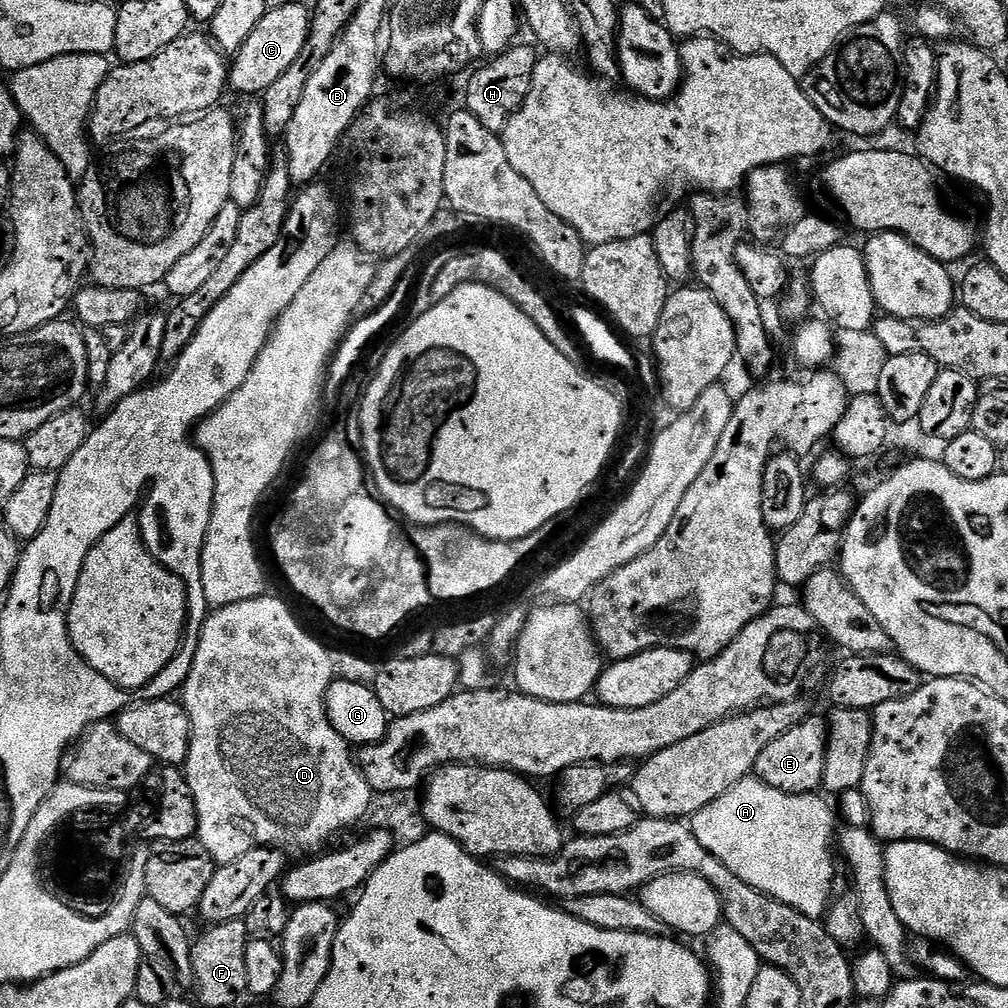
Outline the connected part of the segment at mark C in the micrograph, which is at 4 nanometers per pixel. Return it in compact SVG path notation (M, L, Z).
M291 2L288 5L269 8L265 16L250 31L250 36L242 42L230 60L228 69L228 88L231 91L241 92L239 95L244 98L256 98L266 90L270 90L271 84L294 62L298 62L298 56L306 46L306 38L310 30L310 8L304 4Z

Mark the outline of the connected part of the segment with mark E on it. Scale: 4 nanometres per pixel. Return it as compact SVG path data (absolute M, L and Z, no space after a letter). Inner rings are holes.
M809 714L794 730L786 730L782 738L774 738L762 754L758 754L754 772L762 782L786 794L807 796L815 793L824 783L826 754L828 753L828 725L823 715Z

